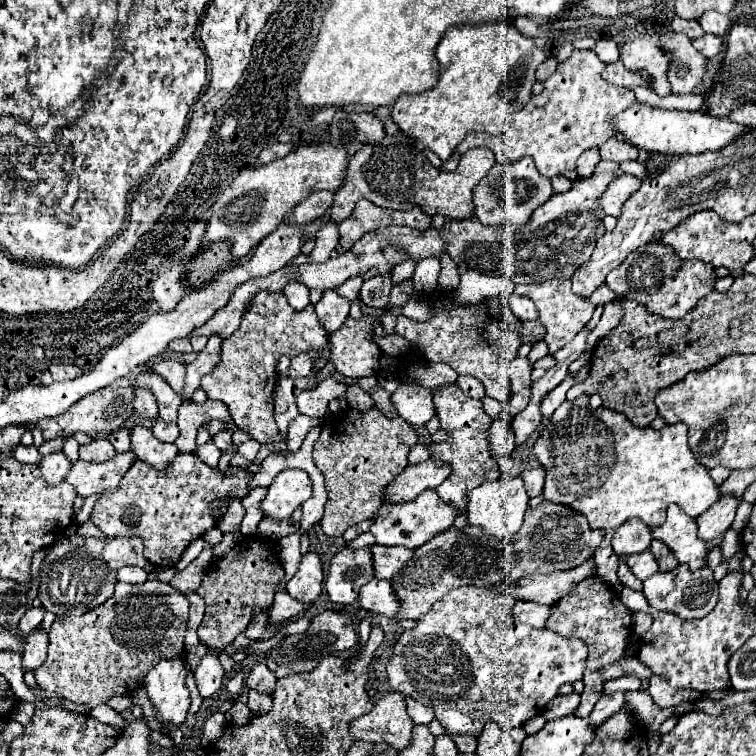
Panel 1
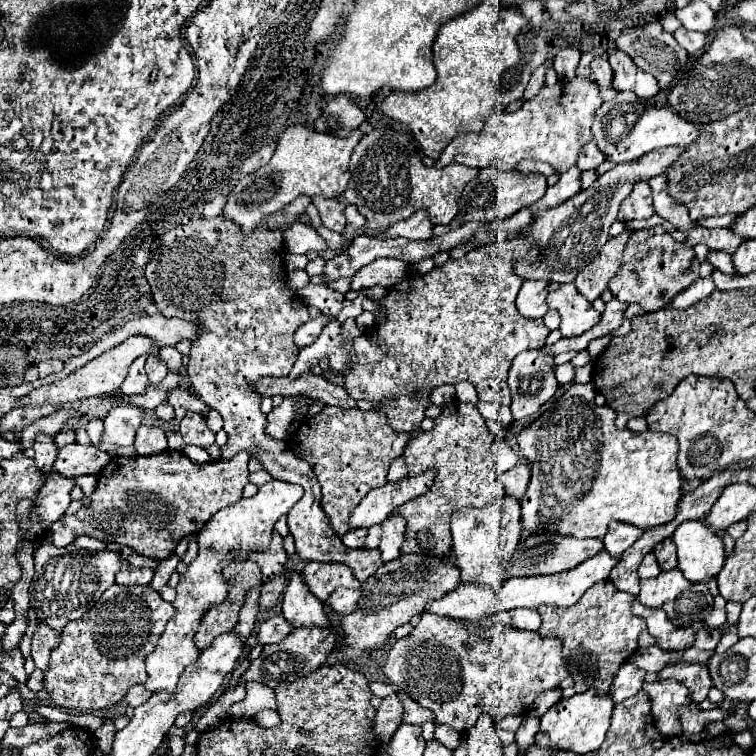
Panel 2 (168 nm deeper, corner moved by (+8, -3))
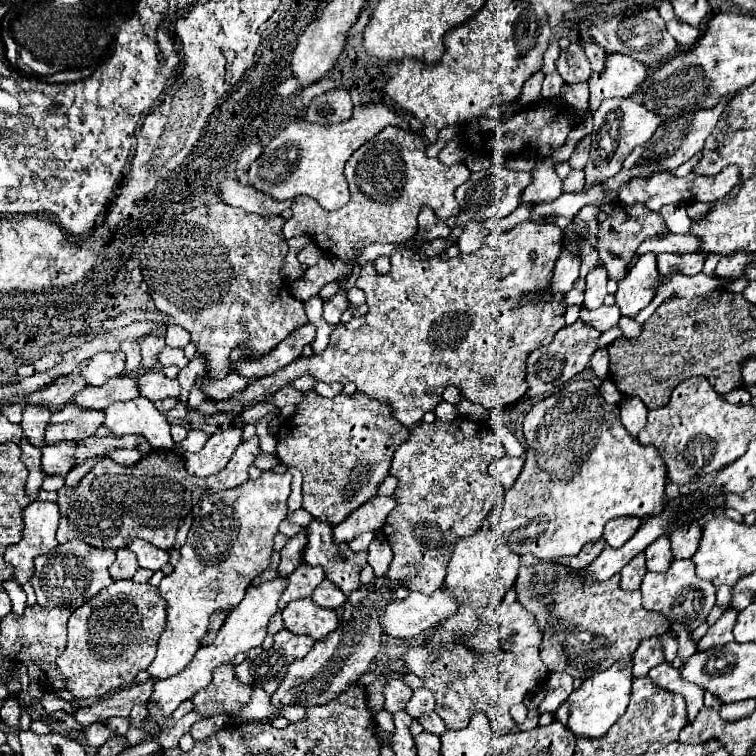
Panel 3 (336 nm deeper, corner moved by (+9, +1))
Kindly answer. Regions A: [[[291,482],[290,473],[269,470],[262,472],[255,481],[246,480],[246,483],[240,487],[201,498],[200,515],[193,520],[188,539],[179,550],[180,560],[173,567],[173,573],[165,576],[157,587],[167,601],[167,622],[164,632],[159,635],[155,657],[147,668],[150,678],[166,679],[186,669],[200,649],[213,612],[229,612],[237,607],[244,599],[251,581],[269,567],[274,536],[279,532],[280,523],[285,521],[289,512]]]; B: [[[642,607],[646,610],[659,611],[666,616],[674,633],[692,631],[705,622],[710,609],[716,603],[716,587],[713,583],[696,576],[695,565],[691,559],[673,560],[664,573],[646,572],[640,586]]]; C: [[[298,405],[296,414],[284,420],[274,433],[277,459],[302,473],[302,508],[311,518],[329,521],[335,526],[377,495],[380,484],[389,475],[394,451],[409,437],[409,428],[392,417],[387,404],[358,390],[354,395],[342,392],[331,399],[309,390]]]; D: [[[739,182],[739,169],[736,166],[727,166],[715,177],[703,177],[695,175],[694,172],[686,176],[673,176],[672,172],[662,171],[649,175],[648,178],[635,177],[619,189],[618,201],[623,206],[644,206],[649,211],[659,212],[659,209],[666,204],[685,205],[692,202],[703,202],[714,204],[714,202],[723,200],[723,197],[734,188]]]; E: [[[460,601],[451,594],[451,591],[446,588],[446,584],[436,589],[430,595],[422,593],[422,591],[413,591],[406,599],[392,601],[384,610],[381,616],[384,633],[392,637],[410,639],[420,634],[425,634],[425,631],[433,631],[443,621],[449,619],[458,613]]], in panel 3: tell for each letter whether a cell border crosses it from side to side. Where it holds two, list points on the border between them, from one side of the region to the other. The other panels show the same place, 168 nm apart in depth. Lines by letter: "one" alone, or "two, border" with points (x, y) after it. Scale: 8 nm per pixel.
A: one
B: one
C: one
D: one
E: one

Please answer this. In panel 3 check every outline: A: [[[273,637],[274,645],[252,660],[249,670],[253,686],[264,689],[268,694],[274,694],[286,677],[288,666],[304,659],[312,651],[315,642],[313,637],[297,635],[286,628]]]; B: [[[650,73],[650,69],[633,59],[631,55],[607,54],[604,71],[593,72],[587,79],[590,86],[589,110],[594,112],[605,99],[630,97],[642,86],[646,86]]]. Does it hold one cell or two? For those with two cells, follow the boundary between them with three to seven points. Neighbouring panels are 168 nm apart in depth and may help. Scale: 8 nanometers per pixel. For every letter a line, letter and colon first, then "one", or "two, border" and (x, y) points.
A: one
B: one

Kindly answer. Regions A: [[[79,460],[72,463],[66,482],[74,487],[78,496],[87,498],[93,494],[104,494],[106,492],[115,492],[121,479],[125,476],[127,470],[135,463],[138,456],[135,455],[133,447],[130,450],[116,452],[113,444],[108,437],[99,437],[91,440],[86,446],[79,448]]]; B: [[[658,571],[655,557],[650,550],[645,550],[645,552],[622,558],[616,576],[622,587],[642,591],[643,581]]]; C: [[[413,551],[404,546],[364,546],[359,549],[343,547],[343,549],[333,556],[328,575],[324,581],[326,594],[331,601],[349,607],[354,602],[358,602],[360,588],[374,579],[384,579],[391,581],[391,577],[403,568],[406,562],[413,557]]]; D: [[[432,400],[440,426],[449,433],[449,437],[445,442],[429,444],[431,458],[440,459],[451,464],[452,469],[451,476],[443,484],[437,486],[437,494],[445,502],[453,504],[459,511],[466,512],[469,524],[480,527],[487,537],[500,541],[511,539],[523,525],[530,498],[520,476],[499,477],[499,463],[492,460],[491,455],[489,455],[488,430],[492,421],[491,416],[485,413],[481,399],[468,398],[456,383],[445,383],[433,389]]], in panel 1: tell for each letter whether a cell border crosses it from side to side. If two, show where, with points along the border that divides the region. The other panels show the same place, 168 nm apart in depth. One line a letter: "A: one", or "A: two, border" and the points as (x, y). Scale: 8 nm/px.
A: two, border (116, 452), (110, 459), (105, 461), (91, 462), (80, 459)
B: two, border (624, 558), (626, 565), (642, 581)
C: two, border (371, 547), (370, 552), (375, 578)
D: two, border (500, 477), (479, 483), (467, 495), (465, 511)

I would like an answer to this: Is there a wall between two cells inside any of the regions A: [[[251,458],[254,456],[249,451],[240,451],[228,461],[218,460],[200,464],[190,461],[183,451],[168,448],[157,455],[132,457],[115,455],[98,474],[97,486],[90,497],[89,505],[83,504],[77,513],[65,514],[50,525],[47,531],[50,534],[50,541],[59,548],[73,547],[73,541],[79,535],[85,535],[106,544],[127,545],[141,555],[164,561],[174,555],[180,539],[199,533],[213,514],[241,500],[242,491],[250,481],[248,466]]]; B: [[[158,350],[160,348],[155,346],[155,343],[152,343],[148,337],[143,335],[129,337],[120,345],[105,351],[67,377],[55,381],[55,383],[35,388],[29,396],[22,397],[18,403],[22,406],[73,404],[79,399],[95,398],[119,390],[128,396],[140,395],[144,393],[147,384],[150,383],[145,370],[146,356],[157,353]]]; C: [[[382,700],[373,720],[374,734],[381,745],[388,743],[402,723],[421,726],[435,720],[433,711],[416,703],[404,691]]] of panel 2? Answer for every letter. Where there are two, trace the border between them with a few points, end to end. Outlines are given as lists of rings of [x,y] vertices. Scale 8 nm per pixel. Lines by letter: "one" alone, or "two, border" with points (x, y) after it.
A: one
B: two, border (145, 356), (139, 355), (130, 364), (120, 383), (120, 389)
C: two, border (398, 693), (403, 710), (401, 715), (402, 722)

